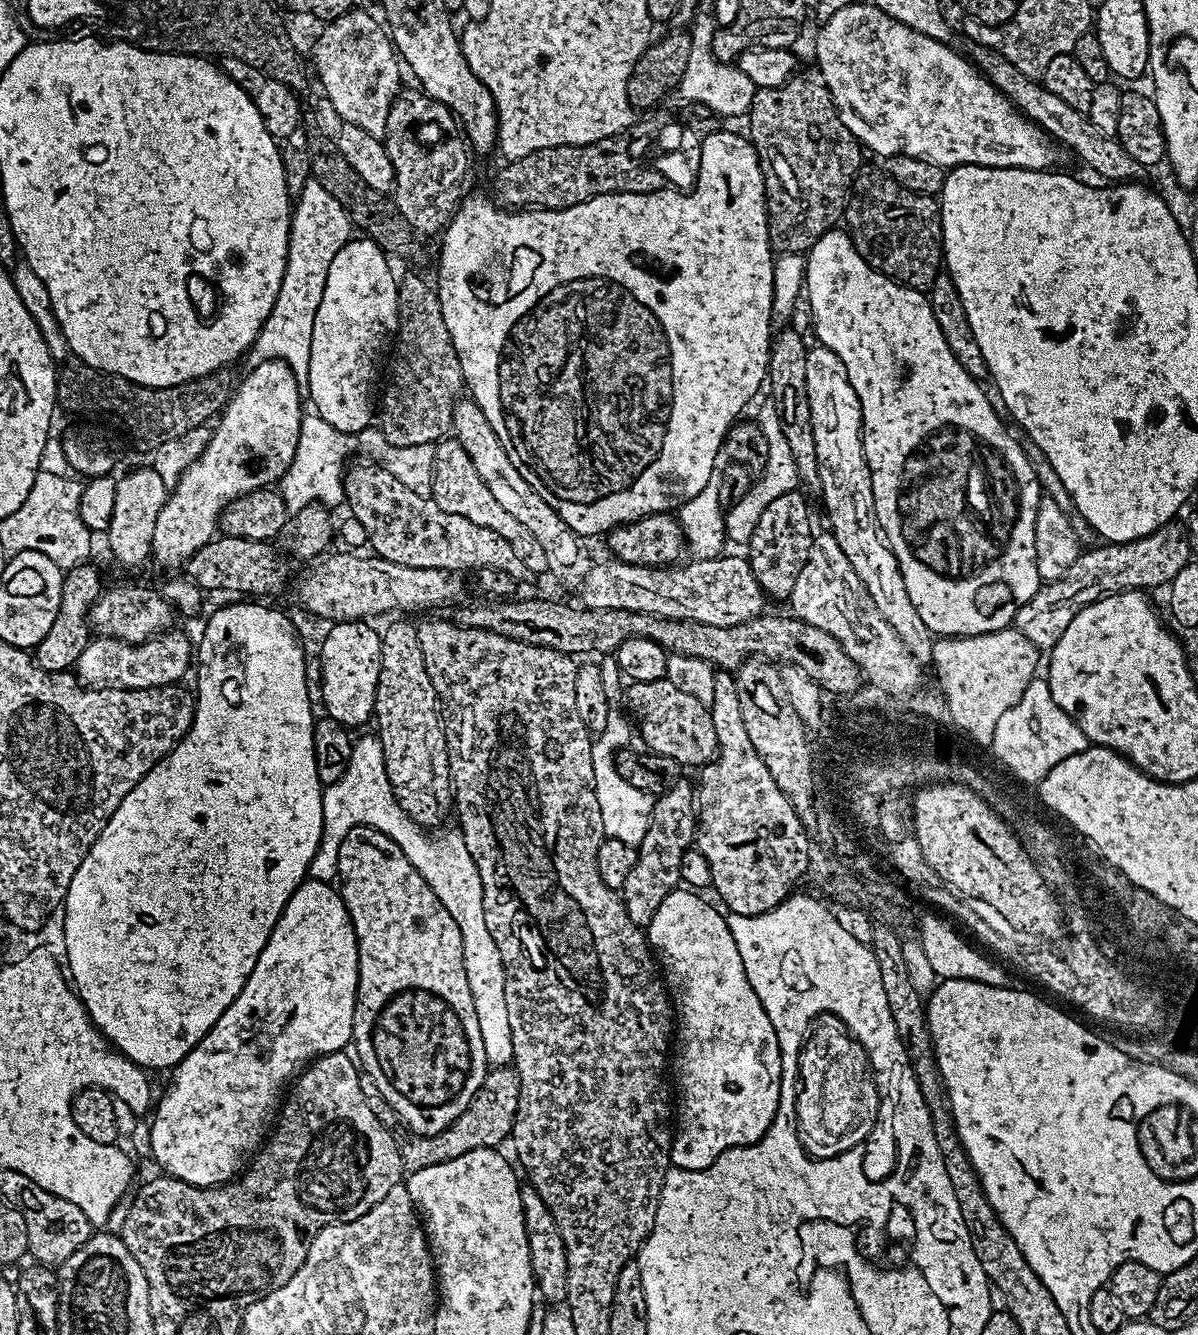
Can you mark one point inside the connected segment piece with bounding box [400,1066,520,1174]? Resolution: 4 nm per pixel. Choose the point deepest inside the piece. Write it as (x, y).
(489, 1119)

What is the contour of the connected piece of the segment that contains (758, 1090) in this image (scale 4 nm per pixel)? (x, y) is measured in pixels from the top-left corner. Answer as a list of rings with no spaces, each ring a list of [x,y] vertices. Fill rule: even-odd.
[[[677,886],[673,892],[666,894],[666,898],[662,900],[662,906],[658,906],[654,918],[648,923],[646,929],[648,947],[652,949],[655,959],[658,961],[658,967],[662,973],[662,979],[667,987],[673,1009],[678,1010],[678,1023],[674,1028],[674,1076],[676,1072],[677,1078],[680,1079],[680,1100],[678,1096],[678,1119],[674,1124],[671,1167],[691,1172],[709,1168],[728,1148],[741,1148],[747,1144],[757,1144],[766,1134],[766,1130],[770,1130],[780,1105],[782,1058],[776,1046],[776,1031],[769,1025],[768,1013],[761,1009],[760,997],[754,994],[754,990],[746,978],[742,954],[738,954],[736,939],[730,930],[725,913],[715,903],[713,904],[707,904],[702,897],[687,892],[684,886]]]

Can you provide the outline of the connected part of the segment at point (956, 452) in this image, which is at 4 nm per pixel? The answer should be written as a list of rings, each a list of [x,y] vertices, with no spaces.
[[[833,230],[822,234],[822,238],[814,242],[814,246],[806,253],[804,282],[808,308],[812,311],[812,328],[820,339],[817,341],[823,347],[834,350],[838,358],[842,358],[842,366],[846,366],[850,386],[854,386],[854,394],[858,394],[864,453],[868,468],[872,471],[876,522],[888,547],[896,556],[900,573],[906,582],[906,594],[910,594],[910,602],[914,602],[918,618],[922,618],[928,629],[940,638],[981,636],[1009,627],[1016,619],[1016,611],[1026,602],[1030,602],[1030,598],[1034,598],[1034,594],[1042,587],[1034,554],[1034,518],[1038,518],[1042,489],[1025,447],[1022,444],[1020,446],[1008,433],[1007,426],[1000,421],[1001,413],[988,401],[986,394],[982,394],[978,382],[974,382],[974,378],[970,378],[970,374],[966,374],[966,370],[958,366],[958,358],[950,354],[950,346],[946,346],[946,338],[942,338],[942,330],[938,330],[938,322],[934,318],[934,310],[930,310],[927,295],[913,288],[903,288],[890,277],[871,268],[856,253],[852,237],[847,231]]]

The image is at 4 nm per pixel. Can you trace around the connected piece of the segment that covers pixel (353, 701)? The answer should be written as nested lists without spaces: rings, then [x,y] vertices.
[[[341,620],[333,623],[320,644],[320,696],[324,699],[323,711],[334,722],[355,730],[359,724],[373,719],[376,707],[376,687],[380,673],[380,632],[371,628],[371,623],[362,620]]]

